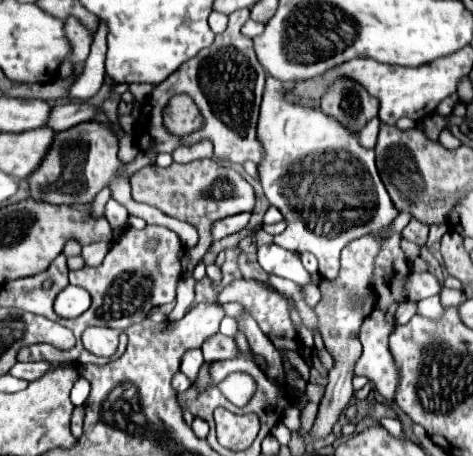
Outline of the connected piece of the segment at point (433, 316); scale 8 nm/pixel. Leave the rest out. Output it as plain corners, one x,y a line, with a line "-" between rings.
432,296
432,298
418,302
418,314
430,320
440,320
440,316
444,316
444,306
440,304
438,296

